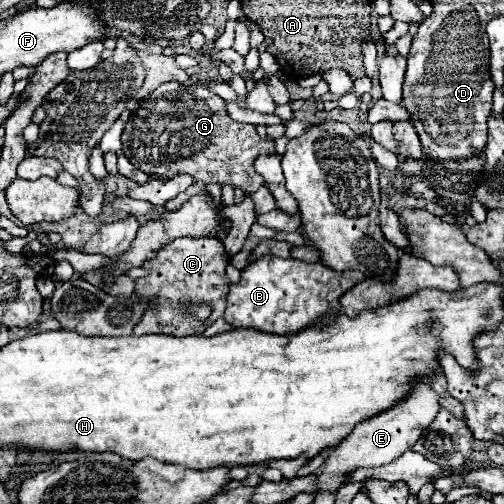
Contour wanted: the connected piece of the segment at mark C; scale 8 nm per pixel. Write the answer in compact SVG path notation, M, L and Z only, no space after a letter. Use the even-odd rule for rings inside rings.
M176 238L160 248L156 256L144 262L142 268L148 270L148 276L136 280L136 294L148 298L148 310L134 328L136 336L144 334L170 334L170 336L192 336L202 334L212 322L216 322L226 310L226 266L230 258L224 250L224 244L218 238ZM208 304L212 314L208 320L196 320L190 314L192 306Z

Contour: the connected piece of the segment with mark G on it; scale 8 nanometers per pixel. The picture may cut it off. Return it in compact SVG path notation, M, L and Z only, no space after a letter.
M178 82L162 84L148 98L130 102L130 118L122 132L122 146L124 156L152 178L168 180L178 174L196 178L194 186L164 204L168 212L178 210L190 196L208 194L206 184L210 182L220 186L230 184L242 188L246 194L255 192L265 182L255 172L254 160L260 154L274 154L274 142L260 138L252 124L232 120L224 100L208 86L184 86Z

